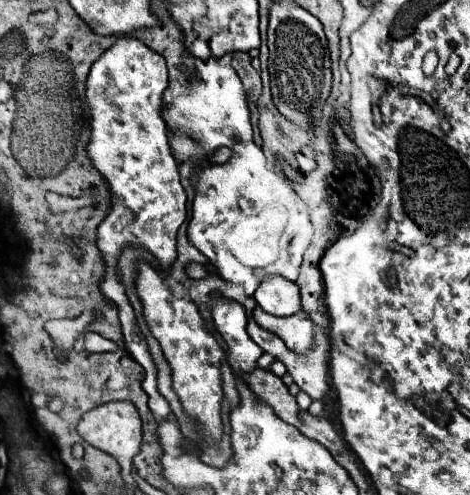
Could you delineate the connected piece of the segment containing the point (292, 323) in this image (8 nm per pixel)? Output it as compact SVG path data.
M259 305L253 311L255 321L263 329L271 329L275 335L279 335L285 345L297 353L307 353L313 345L313 321L305 311L299 311L291 317L275 317L271 313L265 313Z

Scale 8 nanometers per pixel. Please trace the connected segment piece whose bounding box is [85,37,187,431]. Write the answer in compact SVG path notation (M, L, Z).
M121 37L91 67L85 81L85 101L91 117L91 139L85 147L91 165L101 173L113 195L125 197L121 209L111 209L97 227L97 249L105 263L105 277L99 285L101 293L119 309L119 323L129 355L145 369L143 389L149 395L149 411L157 423L157 431L179 431L177 419L169 403L157 391L157 369L145 341L131 339L131 323L135 323L133 307L117 277L117 257L123 245L141 245L149 249L167 269L175 257L177 229L187 217L185 191L179 181L175 157L167 141L167 125L161 119L163 91L167 87L165 59L133 37Z

